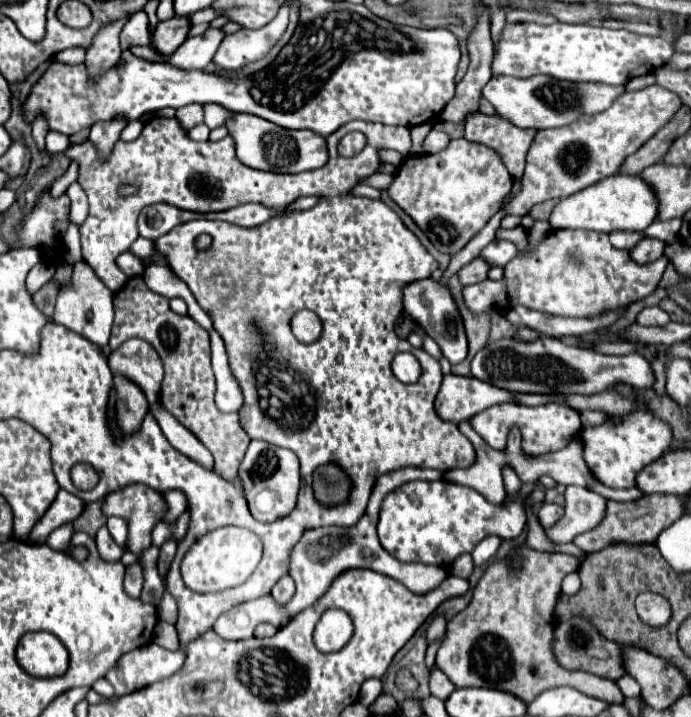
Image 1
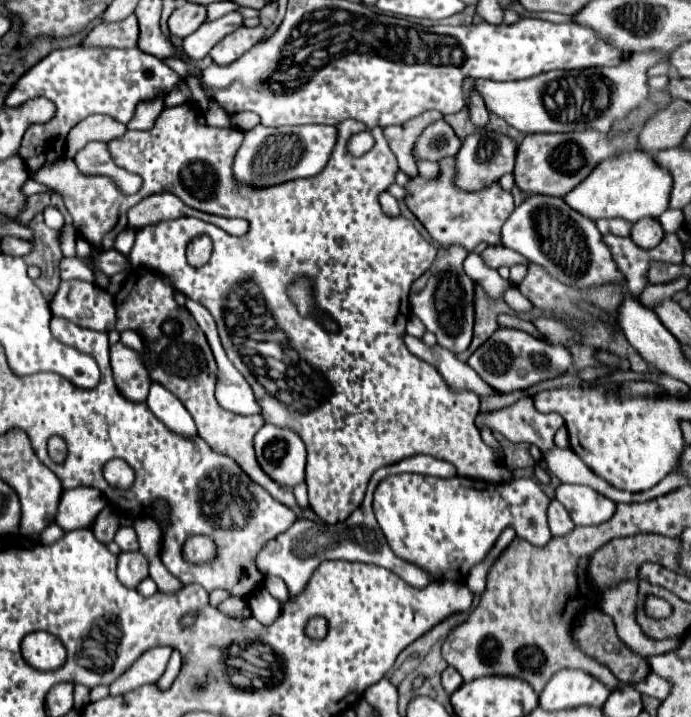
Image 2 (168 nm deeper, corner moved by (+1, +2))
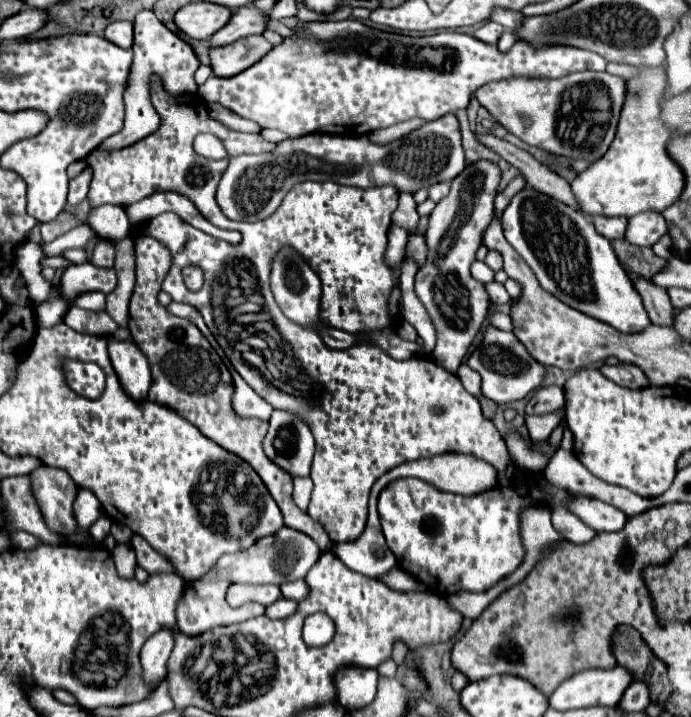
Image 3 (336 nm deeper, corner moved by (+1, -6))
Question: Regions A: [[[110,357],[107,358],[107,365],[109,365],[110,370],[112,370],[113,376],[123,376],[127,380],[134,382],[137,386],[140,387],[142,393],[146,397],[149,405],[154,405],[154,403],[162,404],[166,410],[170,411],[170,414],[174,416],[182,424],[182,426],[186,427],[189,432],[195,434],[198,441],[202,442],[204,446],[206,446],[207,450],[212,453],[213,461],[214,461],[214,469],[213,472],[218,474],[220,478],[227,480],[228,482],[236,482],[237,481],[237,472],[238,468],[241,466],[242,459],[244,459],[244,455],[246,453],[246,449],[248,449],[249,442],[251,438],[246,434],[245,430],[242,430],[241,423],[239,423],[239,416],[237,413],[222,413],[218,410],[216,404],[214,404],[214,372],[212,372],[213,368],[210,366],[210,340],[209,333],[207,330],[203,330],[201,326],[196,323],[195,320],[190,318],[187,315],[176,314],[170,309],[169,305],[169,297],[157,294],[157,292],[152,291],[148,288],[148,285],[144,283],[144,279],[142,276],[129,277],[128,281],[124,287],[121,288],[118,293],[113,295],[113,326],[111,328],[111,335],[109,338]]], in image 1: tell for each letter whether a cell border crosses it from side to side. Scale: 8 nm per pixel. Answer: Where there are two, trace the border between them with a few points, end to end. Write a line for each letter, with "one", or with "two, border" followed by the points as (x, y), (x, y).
A: two, border (112, 351), (132, 337), (144, 339), (153, 348), (162, 362), (163, 370), (159, 402)

